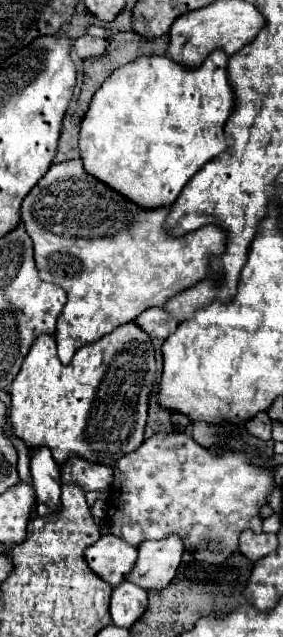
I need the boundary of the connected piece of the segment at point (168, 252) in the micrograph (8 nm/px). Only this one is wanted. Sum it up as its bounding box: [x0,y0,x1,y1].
[22,159,228,365]

